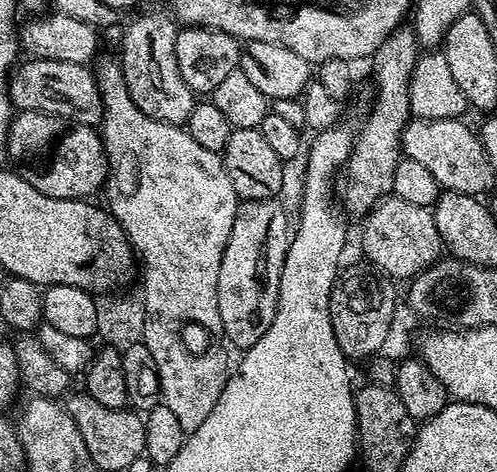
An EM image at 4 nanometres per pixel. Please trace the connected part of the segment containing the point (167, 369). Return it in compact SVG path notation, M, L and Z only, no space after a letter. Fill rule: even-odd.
M145 337L143 343L147 351L151 351L151 359L155 359L155 367L159 371L160 404L167 406L179 418L179 427L183 427L187 435L194 433L206 421L207 415L211 415L211 407L215 407L223 387L230 379L230 350L224 344L209 343L202 353L189 353L190 351L178 351L154 337Z

